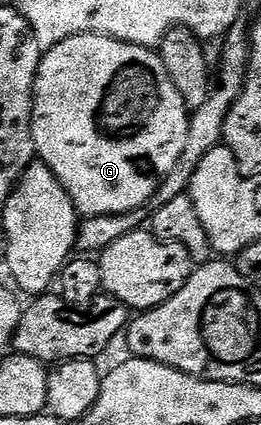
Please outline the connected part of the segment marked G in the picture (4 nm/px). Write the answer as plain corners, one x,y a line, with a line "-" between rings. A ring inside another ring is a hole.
96,33
68,37
64,41
60,41
60,45
45,48
34,82
34,120
30,126
34,138
34,150
40,162
59,179
60,185
74,202
79,216
123,215
129,211
142,211
145,203
149,204
153,200
154,194
160,189
160,185
166,180
168,173
172,173
176,161
180,161
180,157
188,145
190,117
191,112
186,106
184,97
180,97
176,85
172,85
172,77
168,77
168,69
164,69
162,56
157,50
141,47
135,43
125,43
119,39

